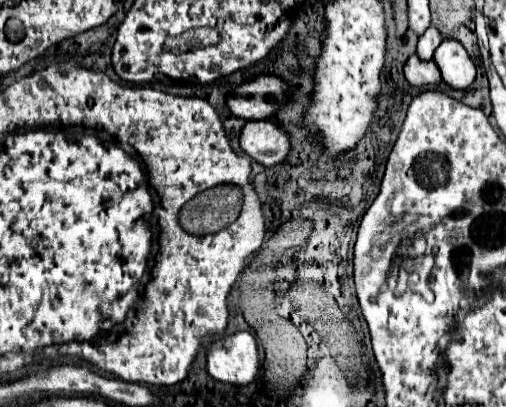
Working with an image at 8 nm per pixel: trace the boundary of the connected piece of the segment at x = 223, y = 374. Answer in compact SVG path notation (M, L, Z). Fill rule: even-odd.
M238 331L216 339L206 353L208 373L224 383L248 385L256 379L260 357L256 339L248 331Z

